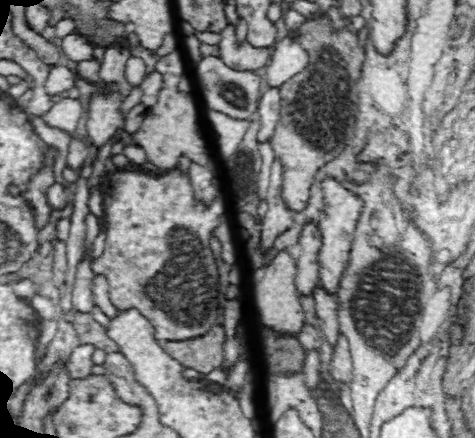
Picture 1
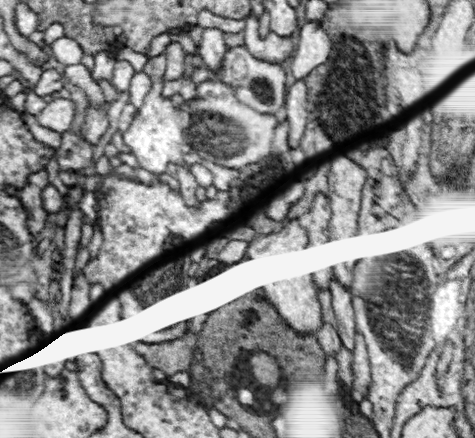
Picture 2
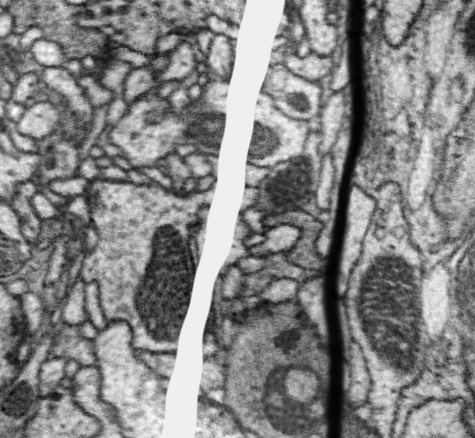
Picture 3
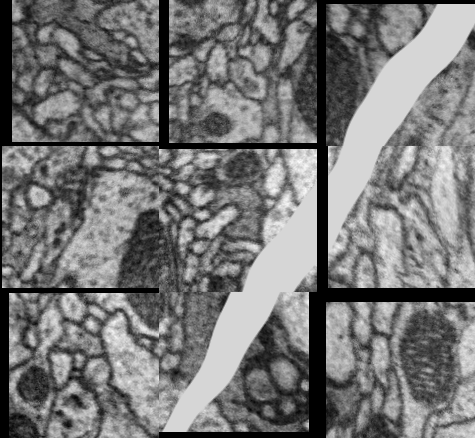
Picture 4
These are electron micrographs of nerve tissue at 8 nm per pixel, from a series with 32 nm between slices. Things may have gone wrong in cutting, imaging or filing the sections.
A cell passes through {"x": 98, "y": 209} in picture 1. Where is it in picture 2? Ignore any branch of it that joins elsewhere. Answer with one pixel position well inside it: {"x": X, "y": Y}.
{"x": 89, "y": 205}

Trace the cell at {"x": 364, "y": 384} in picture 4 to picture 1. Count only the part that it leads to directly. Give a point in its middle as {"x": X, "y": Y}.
{"x": 310, "y": 338}

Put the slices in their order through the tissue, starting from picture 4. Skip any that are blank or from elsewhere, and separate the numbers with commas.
4, 3, 2, 1

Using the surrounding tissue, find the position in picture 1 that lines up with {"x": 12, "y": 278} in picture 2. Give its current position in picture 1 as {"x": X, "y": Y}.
{"x": 16, "y": 273}

